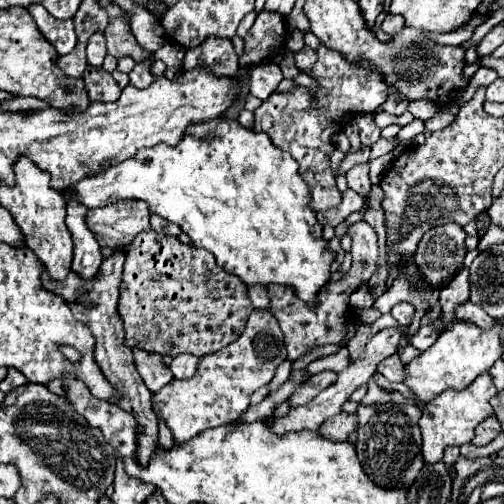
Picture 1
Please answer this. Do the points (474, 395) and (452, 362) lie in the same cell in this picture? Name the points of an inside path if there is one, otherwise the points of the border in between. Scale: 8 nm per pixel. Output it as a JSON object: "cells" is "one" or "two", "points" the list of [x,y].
{"cells":"two","points":[[422,407],[448,389],[455,389],[456,391],[466,389],[466,387],[469,387],[474,382],[478,375],[488,372]]}

